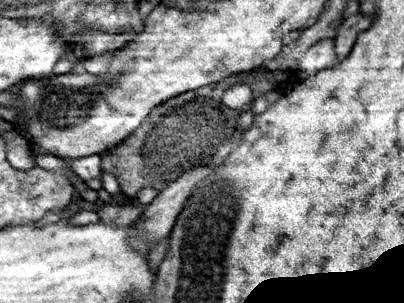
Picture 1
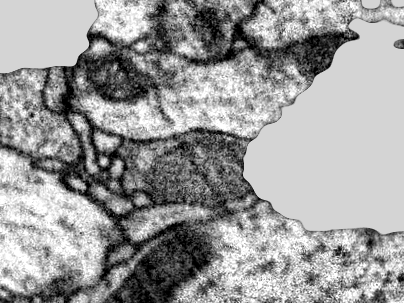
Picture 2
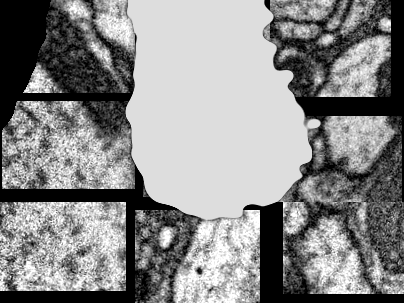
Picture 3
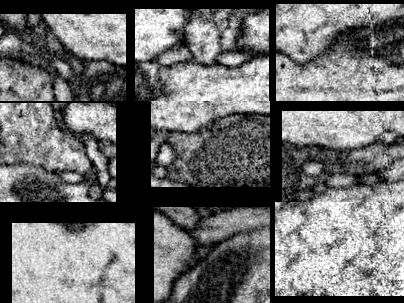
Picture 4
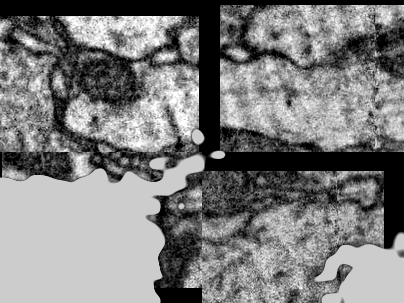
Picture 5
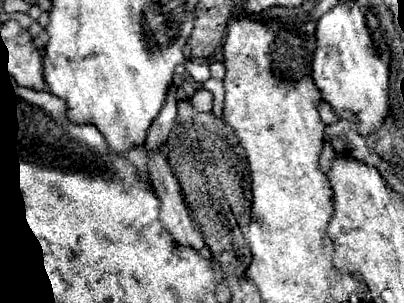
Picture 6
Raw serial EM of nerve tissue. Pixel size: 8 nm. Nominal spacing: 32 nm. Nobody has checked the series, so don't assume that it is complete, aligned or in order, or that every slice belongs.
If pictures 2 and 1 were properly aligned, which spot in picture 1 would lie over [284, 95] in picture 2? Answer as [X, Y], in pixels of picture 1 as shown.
[210, 29]

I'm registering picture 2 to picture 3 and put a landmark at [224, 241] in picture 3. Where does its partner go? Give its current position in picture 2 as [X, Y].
[262, 112]

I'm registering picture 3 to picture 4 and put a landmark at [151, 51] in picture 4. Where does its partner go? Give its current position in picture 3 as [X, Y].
[328, 136]

